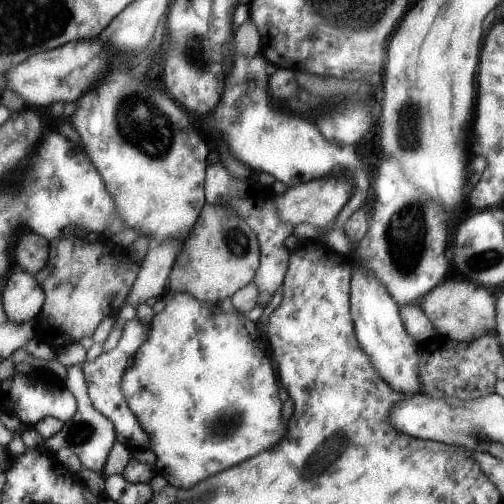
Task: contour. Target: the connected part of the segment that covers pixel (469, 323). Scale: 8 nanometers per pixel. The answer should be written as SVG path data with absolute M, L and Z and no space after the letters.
M448 278L419 301L423 312L432 320L441 338L472 342L484 334L494 334L496 330L497 297L490 294L484 286L469 279Z

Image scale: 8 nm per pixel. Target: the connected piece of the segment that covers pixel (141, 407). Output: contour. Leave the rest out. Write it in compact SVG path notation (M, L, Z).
M167 290L161 299L166 303L164 310L159 314L154 314L152 323L149 324L150 332L148 340L138 348L134 356L131 366L124 372L120 382L120 389L122 395L126 398L126 403L140 426L150 434L150 449L156 456L156 463L154 464L155 472L162 474L165 480L172 484L175 488L188 489L192 488L194 484L198 484L200 480L222 472L230 466L240 464L246 458L256 456L258 452L270 448L276 444L276 440L280 440L286 434L286 426L282 422L282 402L278 398L278 376L274 372L272 360L268 356L268 350L262 346L264 339L260 338L257 333L256 323L251 322L246 318L246 314L238 310L232 312L222 312L219 304L204 303L196 300L196 298L186 294L186 292L170 292Z

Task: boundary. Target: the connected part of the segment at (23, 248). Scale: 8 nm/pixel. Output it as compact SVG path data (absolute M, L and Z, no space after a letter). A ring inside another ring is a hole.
M26 232L18 241L14 258L16 258L16 266L19 270L35 276L48 264L49 244L42 236L34 232Z

